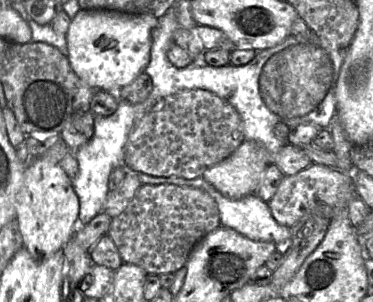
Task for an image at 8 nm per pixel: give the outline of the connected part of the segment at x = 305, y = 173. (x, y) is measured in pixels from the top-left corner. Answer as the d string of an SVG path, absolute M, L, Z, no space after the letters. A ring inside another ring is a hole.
M311 164L295 175L284 176L268 205L275 220L291 228L309 214L323 214L332 219L343 209L348 208L355 196L357 195L350 172L342 172L321 164Z

